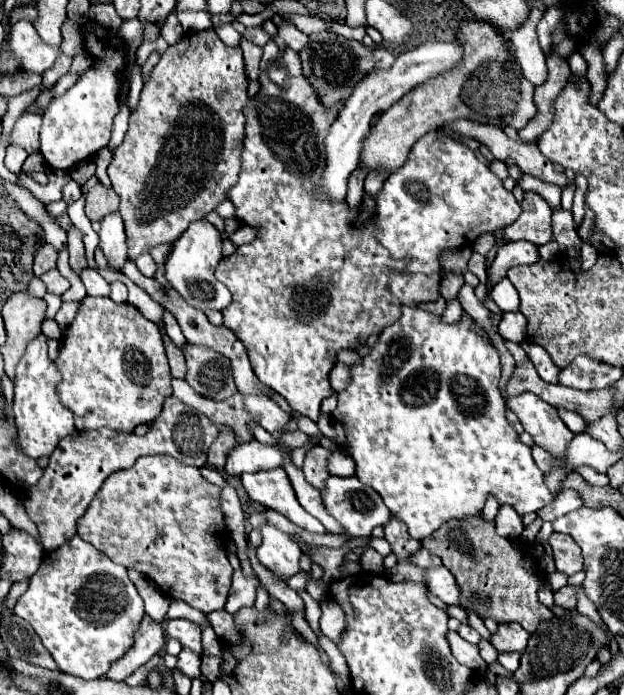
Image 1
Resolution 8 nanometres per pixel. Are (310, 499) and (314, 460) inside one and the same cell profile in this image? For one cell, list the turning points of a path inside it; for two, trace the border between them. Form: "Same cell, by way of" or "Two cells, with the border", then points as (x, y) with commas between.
Two cells, with the border (302, 470), (305, 479), (307, 480), (307, 483), (310, 483), (313, 487), (316, 487), (318, 490), (320, 490)

